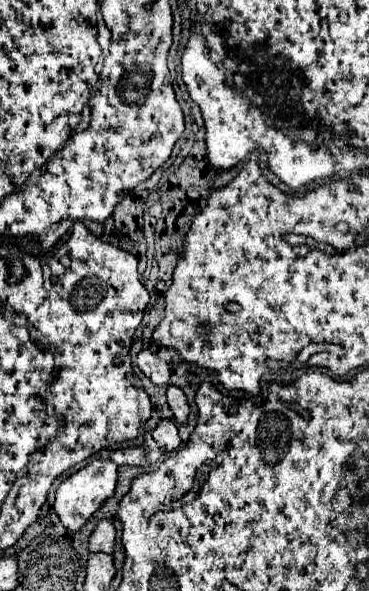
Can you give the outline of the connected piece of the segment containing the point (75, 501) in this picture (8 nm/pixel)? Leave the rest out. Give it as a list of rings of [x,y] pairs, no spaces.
[[[93,460],[79,472],[71,474],[63,484],[57,488],[57,498],[55,498],[55,512],[61,520],[61,524],[71,530],[79,532],[81,526],[93,518],[93,514],[101,508],[101,504],[113,496],[117,484],[117,464],[111,460]]]

